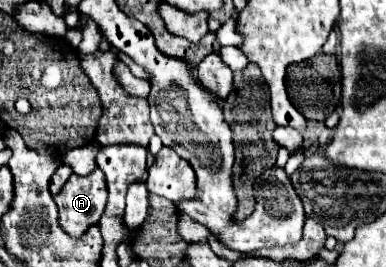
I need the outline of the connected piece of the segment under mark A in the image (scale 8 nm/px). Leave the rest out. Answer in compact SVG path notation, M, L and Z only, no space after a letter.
M96 169L90 175L72 175L54 197L60 209L60 227L72 235L82 237L90 225L96 225L106 205L104 173Z

